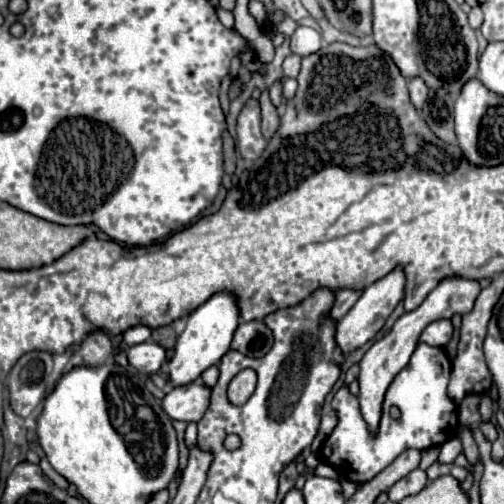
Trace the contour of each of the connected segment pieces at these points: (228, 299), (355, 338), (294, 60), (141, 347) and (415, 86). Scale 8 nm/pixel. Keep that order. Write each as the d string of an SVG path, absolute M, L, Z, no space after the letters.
M226 292L214 294L208 302L198 306L190 316L186 330L176 340L174 356L168 362L168 386L186 386L202 376L202 372L220 362L220 358L230 350L232 334L240 322L240 312L236 298Z
M396 268L388 276L384 276L378 282L364 288L358 302L348 310L348 314L336 326L336 344L342 350L342 354L352 354L354 350L362 348L368 340L372 340L378 334L378 330L384 326L384 322L388 320L388 316L392 314L396 304L402 300L404 280L406 280L404 272L400 268Z
M290 54L284 62L282 62L282 70L286 78L296 78L298 76L298 56Z
M142 342L128 348L128 362L142 374L154 374L166 362L166 350L156 342Z
M414 76L412 80L408 80L408 90L410 90L412 104L420 110L420 106L424 104L424 100L428 96L428 86L424 84L424 80L420 80L420 76Z

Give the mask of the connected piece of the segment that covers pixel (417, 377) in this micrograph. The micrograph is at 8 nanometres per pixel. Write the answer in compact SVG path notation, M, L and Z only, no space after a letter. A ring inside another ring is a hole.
M420 342L408 362L408 366L392 380L384 408L382 408L382 422L378 428L378 434L372 436L368 432L366 422L362 420L358 398L354 398L348 388L342 386L334 398L332 408L338 412L338 426L330 434L330 440L320 450L320 458L324 462L330 462L340 476L364 484L378 476L388 464L394 462L394 458L406 450L406 448L418 448L426 450L430 446L440 446L448 438L456 436L458 430L458 412L456 404L448 396L448 380L450 380L452 364L444 352L444 348L436 348L430 344ZM390 408L400 408L402 416L400 420L392 420Z

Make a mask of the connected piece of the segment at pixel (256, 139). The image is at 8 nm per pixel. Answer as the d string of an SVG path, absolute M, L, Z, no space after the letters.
M250 98L240 114L238 114L238 146L240 146L240 154L246 160L256 160L264 148L266 148L266 140L260 134L260 104L258 100Z

